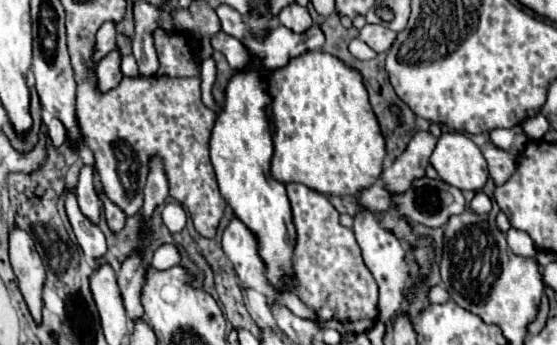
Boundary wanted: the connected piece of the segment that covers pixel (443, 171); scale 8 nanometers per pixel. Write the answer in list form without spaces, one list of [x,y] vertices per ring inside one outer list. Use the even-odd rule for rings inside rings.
[[[447,132],[437,140],[431,166],[443,182],[459,190],[479,192],[489,178],[487,162],[479,146],[459,132]]]

